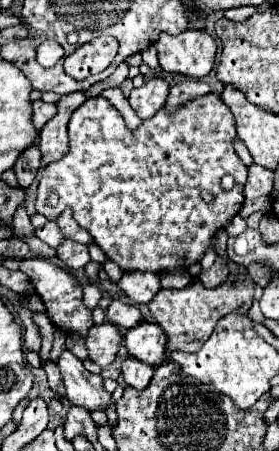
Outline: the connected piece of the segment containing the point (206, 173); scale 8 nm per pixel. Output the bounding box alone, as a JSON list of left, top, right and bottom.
[35,93,247,273]

